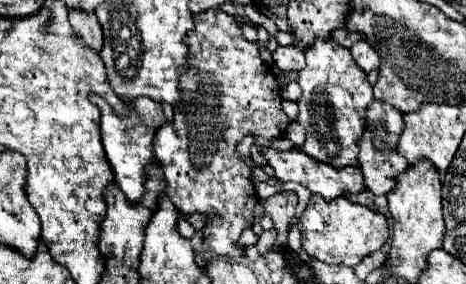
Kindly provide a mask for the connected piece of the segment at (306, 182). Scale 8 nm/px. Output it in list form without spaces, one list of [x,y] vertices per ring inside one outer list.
[[[263,149],[263,157],[267,159],[267,163],[273,167],[275,177],[279,181],[291,181],[291,183],[299,183],[307,189],[311,189],[313,193],[323,195],[325,201],[333,201],[345,193],[361,193],[365,191],[365,183],[363,183],[363,175],[359,167],[343,167],[343,169],[335,169],[329,163],[321,163],[321,161],[313,161],[313,157],[309,157],[307,153],[299,153],[295,149],[291,151],[275,151],[275,149]]]

